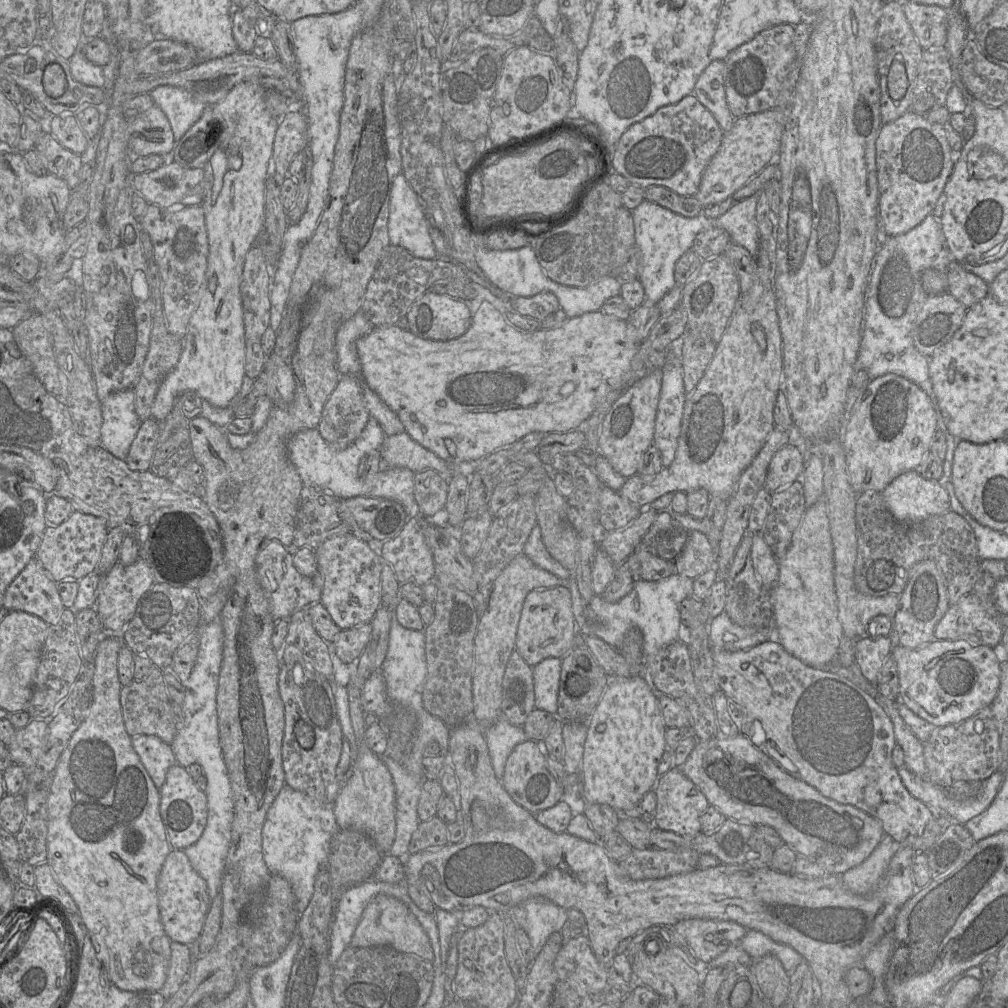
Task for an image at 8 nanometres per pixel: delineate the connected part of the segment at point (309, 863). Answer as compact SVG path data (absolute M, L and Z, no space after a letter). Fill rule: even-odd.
M284 785L267 811L262 828L262 853L271 874L284 877L293 890L298 913L307 908L318 872L327 867L330 841L339 830L334 804L322 804Z

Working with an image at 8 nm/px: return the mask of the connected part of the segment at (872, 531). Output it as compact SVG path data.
M866 491L856 501L857 557L854 584L858 592L871 597L900 595L911 570L925 560L934 561L942 571L950 605L973 592L979 576L980 561L975 534L968 522L949 510L917 524L902 524L890 512L881 493Z

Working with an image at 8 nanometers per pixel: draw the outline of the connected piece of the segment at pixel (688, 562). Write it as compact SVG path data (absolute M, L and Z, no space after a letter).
M691 531L682 552L674 562L678 574L694 580L712 568L715 552L703 533Z

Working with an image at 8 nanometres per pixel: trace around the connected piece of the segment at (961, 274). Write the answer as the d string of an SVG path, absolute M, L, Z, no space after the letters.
M952 261L946 270L948 293L967 309L990 293L990 285L975 274L965 270L961 263Z

